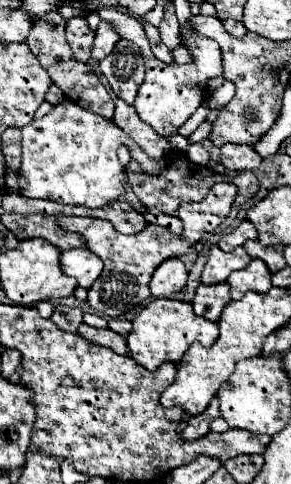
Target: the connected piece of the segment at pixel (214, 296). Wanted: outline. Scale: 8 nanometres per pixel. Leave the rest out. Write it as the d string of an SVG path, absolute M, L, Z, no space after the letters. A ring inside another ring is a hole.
M221 282L215 286L205 286L199 284L199 288L195 290L195 298L193 298L193 310L201 316L205 316L207 320L219 320L223 308L231 302L231 294L229 294L229 284Z

